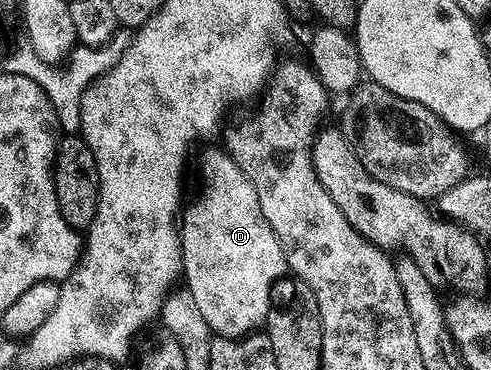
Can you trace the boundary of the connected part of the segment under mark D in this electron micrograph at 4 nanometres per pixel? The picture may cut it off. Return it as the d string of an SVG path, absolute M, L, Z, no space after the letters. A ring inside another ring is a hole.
M225 148L206 149L202 153L202 186L198 189L198 198L187 209L185 206L181 210L180 244L182 247L180 273L184 279L186 276L186 281L184 281L185 288L189 289L192 299L196 299L196 304L200 307L200 312L204 315L204 319L208 322L211 333L220 337L243 338L251 331L257 330L265 322L270 310L270 292L272 287L282 277L287 276L286 256L280 247L280 239L276 239L272 227L268 227L268 219L264 219L264 211L260 211L260 199L256 195L256 187L252 187L248 175L244 175L244 171L240 171L240 167L236 167L236 163L230 158L230 154L226 152Z

